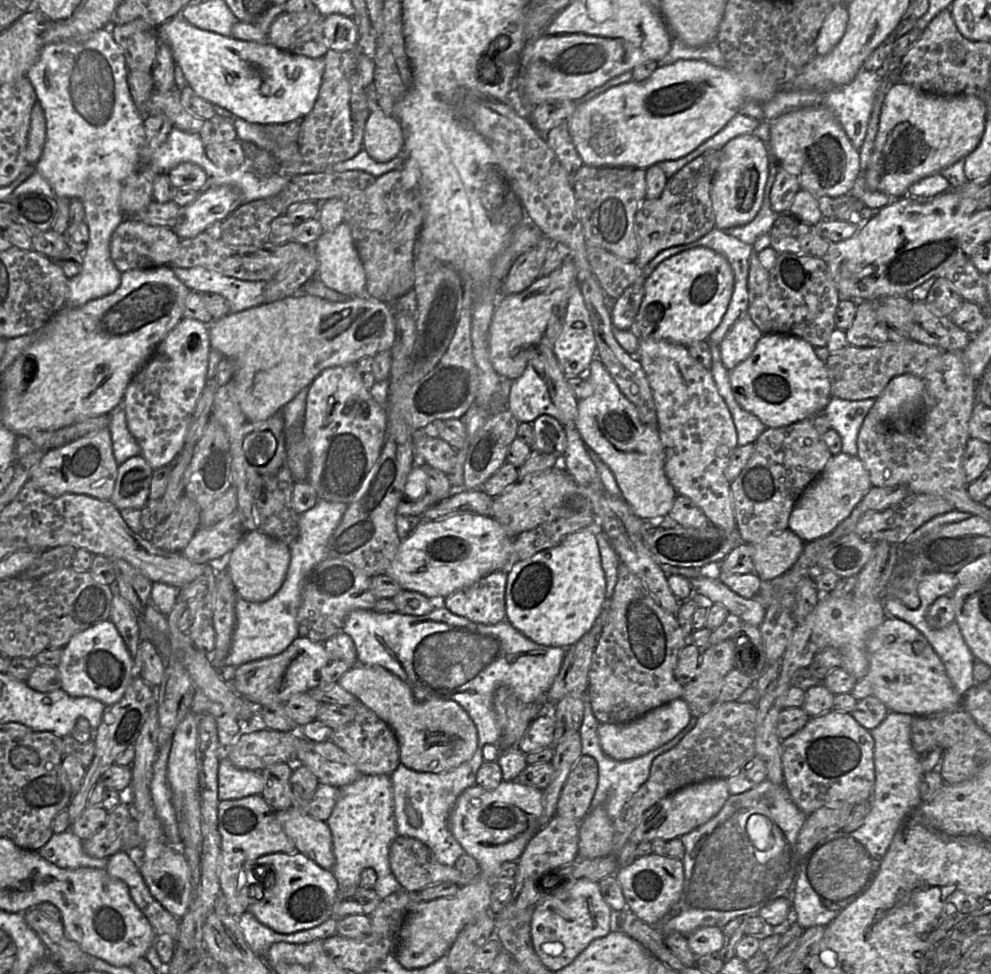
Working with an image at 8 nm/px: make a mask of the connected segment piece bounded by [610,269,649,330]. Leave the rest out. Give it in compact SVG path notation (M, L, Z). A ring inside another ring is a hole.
M643 272L632 285L615 299L610 309L613 326L618 330L629 330L644 297L644 284L649 275Z

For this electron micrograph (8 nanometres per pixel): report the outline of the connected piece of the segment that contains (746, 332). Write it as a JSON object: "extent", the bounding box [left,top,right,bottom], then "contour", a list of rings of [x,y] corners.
{"extent":[719,314,763,370],"contour":[[[749,314],[741,315],[719,344],[722,362],[727,370],[733,369],[753,352],[763,333]]]}

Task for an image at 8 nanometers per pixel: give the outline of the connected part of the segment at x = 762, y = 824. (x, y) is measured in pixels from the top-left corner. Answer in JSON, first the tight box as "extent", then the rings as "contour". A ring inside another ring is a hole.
{"extent":[655,779,807,937],"contour":[[[765,779],[756,787],[730,795],[721,810],[708,822],[680,838],[685,846],[684,885],[679,901],[655,926],[665,937],[673,932],[688,936],[702,927],[723,928],[731,920],[758,914],[773,900],[789,896],[800,866],[796,843],[807,815],[793,802],[784,785]]]}

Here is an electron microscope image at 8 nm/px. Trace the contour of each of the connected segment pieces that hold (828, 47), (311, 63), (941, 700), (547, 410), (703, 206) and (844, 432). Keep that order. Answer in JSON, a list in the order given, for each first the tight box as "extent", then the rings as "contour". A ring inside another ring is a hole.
[{"extent":[816,4,848,55],"contour":[[[835,4],[823,21],[816,40],[818,55],[829,53],[843,37],[848,22],[846,5]]]},{"extent":[156,13,324,124],"contour":[[[180,13],[156,28],[159,41],[166,43],[180,67],[186,85],[199,97],[224,108],[250,123],[283,124],[303,119],[314,107],[324,72],[324,59],[283,51],[268,42],[258,43],[223,36],[190,24]]]},{"extent":[866,615,963,717],"contour":[[[887,615],[884,621],[871,633],[867,642],[867,652],[869,669],[866,678],[872,686],[872,696],[878,698],[889,712],[922,717],[962,708],[963,697],[955,690],[943,662],[928,640],[911,624]]]},{"extent":[507,363,561,423],"contour":[[[529,363],[521,376],[512,382],[507,409],[519,423],[532,423],[544,414],[561,423],[561,413],[550,398],[546,382]]]},{"extent":[634,150,721,268],"contour":[[[721,150],[705,151],[668,178],[658,198],[645,198],[641,202],[635,215],[639,252],[634,261],[640,268],[644,268],[662,250],[694,242],[715,227],[710,186],[720,159]]]},{"extent":[823,397,876,456],"contour":[[[831,397],[823,413],[828,418],[831,428],[841,437],[841,452],[857,456],[857,436],[875,401],[876,398],[849,401]]]}]

